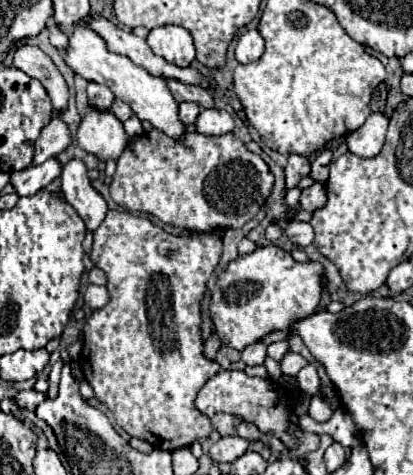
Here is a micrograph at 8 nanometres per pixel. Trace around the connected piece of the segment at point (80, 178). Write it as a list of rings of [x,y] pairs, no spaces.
[[[70,159],[62,167],[62,193],[66,201],[76,209],[88,231],[94,231],[106,217],[104,197],[90,185],[88,169],[82,159]]]

